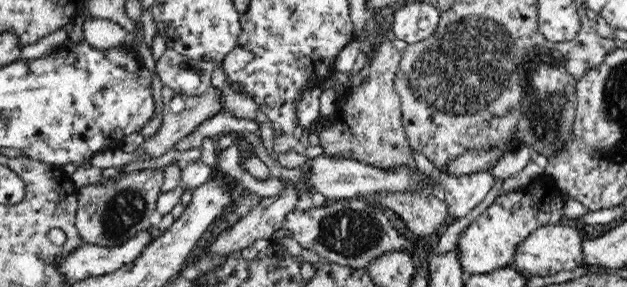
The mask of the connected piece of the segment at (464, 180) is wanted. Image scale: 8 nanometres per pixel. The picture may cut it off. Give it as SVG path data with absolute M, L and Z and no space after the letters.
M418 151L414 152L414 161L416 161L416 169L419 172L430 177L432 182L438 182L442 186L445 201L449 206L449 214L458 219L474 210L500 180L500 178L494 177L494 173L492 173L494 169L456 177L449 176L440 172L430 160L427 160Z

